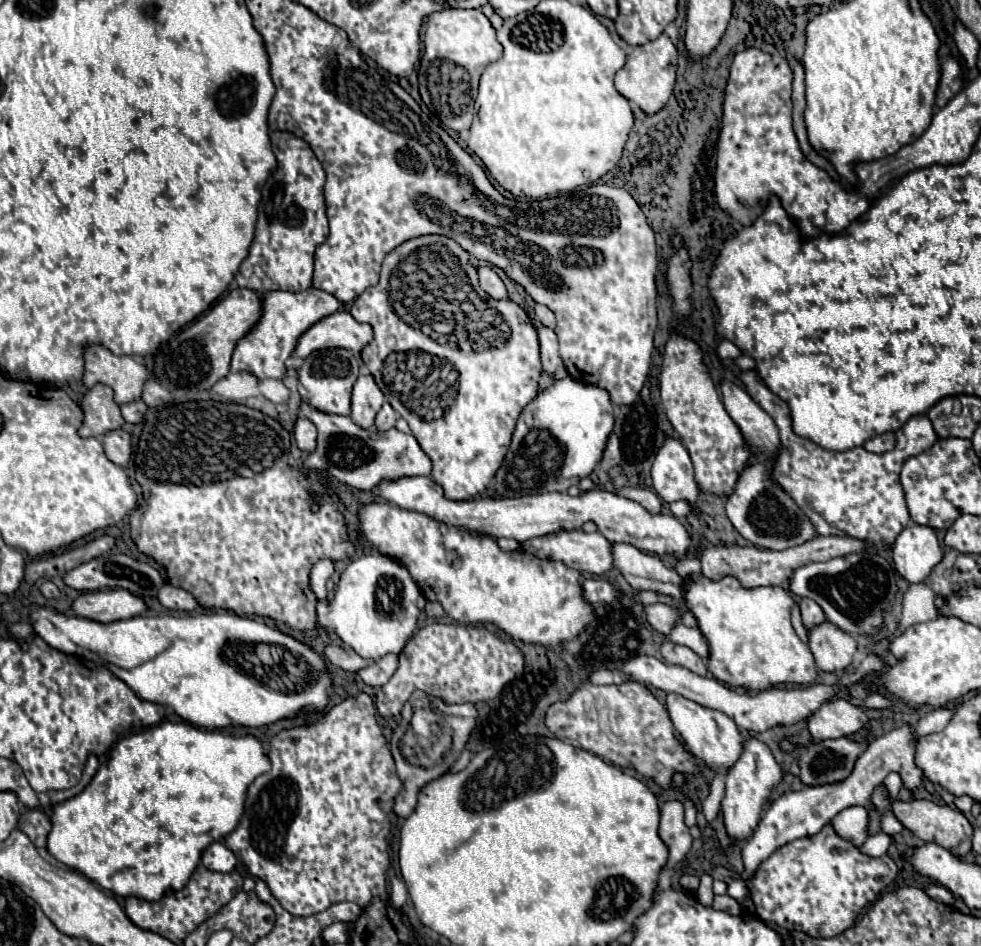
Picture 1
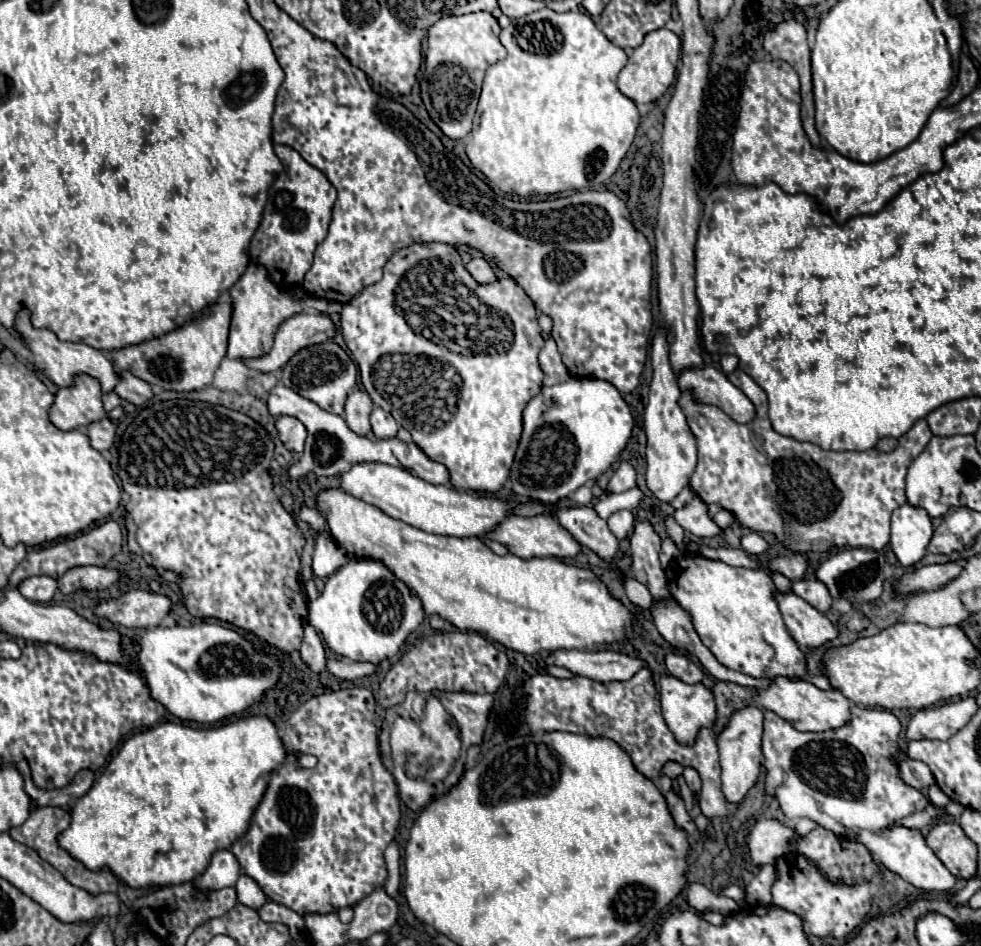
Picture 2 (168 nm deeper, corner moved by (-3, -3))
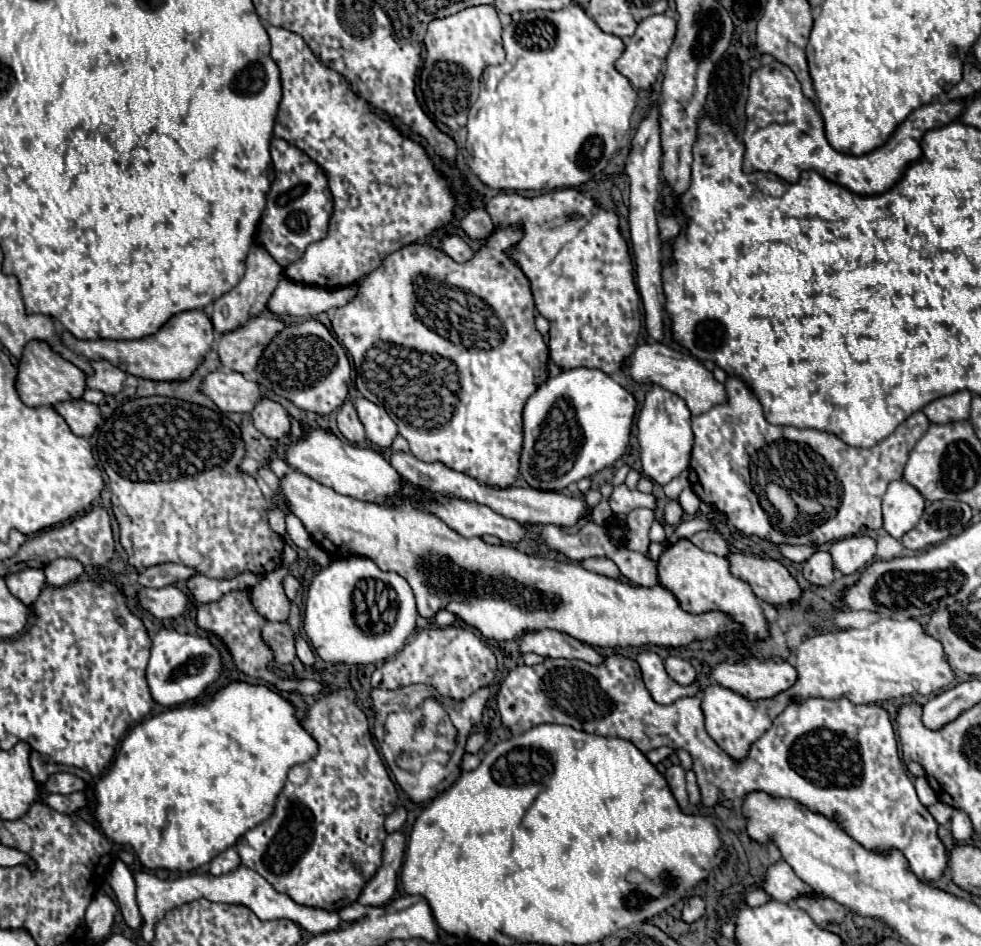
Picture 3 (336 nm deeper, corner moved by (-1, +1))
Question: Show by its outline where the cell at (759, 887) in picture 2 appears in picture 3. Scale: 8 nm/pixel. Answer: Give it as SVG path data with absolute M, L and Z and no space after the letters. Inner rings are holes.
M785 859L769 865L761 885L759 885L771 899L789 903L799 895L811 895L811 887L807 883L803 883L793 869L789 867L789 863Z

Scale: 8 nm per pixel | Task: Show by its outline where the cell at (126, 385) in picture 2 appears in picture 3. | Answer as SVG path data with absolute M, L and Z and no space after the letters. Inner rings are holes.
M91 361L95 375L87 375L87 387L103 391L105 395L117 395L123 389L127 373L111 365L109 361Z

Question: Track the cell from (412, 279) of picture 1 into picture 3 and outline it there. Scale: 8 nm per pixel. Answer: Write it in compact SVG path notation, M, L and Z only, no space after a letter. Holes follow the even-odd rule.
M511 227L505 231L493 231L489 237L489 247L483 247L481 251L475 253L475 257L467 263L457 263L453 261L447 253L429 247L429 245L409 245L403 247L389 257L373 271L369 273L357 287L357 295L343 307L335 309L335 317L331 319L335 335L341 339L341 343L347 347L347 351L353 357L355 363L355 385L359 393L369 399L375 405L383 405L389 413L389 417L397 423L399 433L409 441L411 453L419 461L441 461L453 471L461 471L471 475L473 479L491 485L491 487L509 487L513 485L515 477L519 475L519 453L521 453L521 443L523 443L523 421L521 421L521 411L529 395L535 393L535 389L547 379L547 359L549 359L549 349L541 337L541 333L535 329L535 303L533 295L529 289L529 281L523 275L523 271L505 255L505 251L515 245L521 239L519 229Z

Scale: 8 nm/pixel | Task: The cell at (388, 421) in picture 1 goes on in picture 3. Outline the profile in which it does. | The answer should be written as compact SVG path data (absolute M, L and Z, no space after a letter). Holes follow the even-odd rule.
M357 399L355 407L357 407L357 415L361 423L365 425L367 439L379 445L381 449L391 447L391 441L397 435L397 425L385 413L385 409L381 409L381 405L375 405L367 399Z

